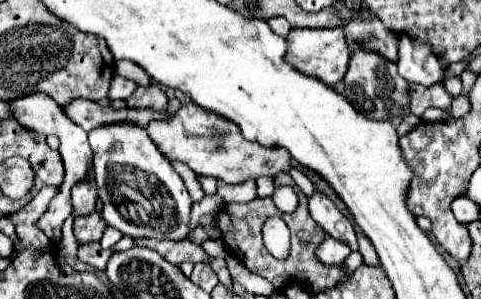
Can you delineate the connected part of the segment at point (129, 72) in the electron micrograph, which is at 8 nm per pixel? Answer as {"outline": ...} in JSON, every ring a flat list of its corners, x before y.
{"outline":[[118,60,115,61,116,74,135,81,140,86,148,86,150,84,150,78,148,74,144,72,140,66,130,60]]}

